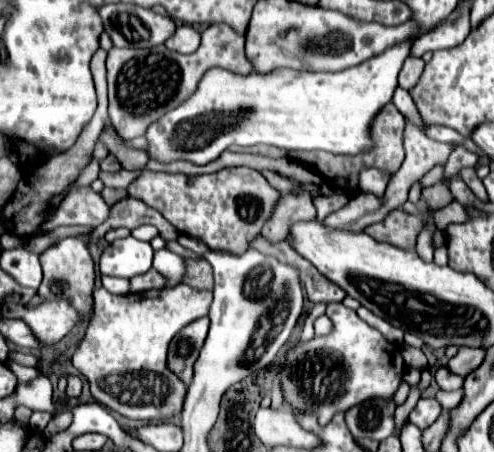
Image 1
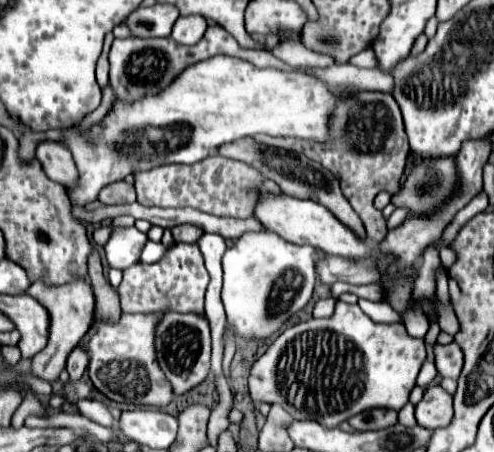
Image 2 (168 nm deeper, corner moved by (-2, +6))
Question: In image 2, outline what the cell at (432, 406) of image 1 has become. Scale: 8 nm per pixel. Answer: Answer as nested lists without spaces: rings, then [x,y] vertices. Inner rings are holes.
[[[427,386],[423,400],[415,406],[417,424],[427,430],[437,430],[449,426],[453,418],[453,396],[437,386]]]

